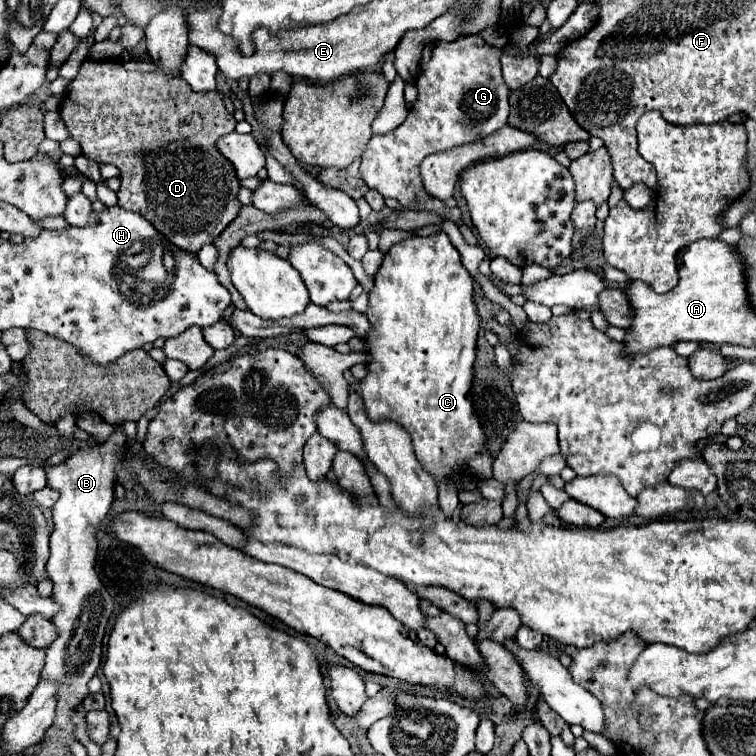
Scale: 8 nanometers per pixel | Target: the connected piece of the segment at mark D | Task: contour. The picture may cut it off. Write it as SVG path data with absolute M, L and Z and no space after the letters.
M86 60L64 94L60 118L86 158L114 164L122 172L118 206L144 216L174 246L196 254L204 244L212 244L240 212L242 204L236 198L240 182L234 166L214 146L220 136L232 132L236 126L220 92L194 92L182 78L160 70L128 72L120 62Z

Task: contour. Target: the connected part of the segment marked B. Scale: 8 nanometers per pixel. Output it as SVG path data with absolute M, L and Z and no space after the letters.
M116 426L114 436L106 444L90 444L88 448L84 446L66 462L46 468L48 486L60 492L60 500L52 508L54 532L50 536L50 558L46 570L54 582L52 598L62 604L62 610L52 618L60 634L46 648L42 678L60 682L54 724L68 732L70 738L74 738L74 724L70 716L74 708L86 698L86 684L100 666L102 640L114 610L114 602L96 572L96 530L112 506L110 492L114 492L112 486L116 480L116 466L122 462L124 448L126 436Z

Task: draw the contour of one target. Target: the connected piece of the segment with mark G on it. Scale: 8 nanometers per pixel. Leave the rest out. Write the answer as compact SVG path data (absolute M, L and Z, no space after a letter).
M480 34L474 36L462 36L452 42L434 42L434 50L428 64L422 64L422 70L416 78L418 88L418 100L408 110L406 120L394 128L388 134L372 136L366 152L362 154L362 178L368 184L368 188L378 190L384 198L396 198L404 208L410 208L414 202L416 192L424 190L420 180L420 162L434 152L444 152L462 144L470 144L476 140L482 140L502 126L506 126L508 120L508 94L510 88L506 86L500 70L500 56L502 50L494 48L484 42Z

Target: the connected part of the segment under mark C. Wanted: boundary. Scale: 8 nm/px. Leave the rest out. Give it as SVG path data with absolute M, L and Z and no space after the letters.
M444 232L434 234L434 236L414 236L408 240L398 242L396 246L392 246L386 254L384 254L384 262L380 266L380 270L374 276L374 288L368 294L368 310L366 316L372 324L370 328L370 336L364 338L368 348L368 374L362 378L360 382L360 396L364 400L364 408L366 414L370 416L370 420L380 422L380 420L392 420L400 426L406 428L406 432L412 438L412 446L416 452L418 462L422 464L422 468L436 480L436 482L456 482L456 480L474 480L476 476L468 470L468 460L480 452L484 452L486 448L486 438L484 438L484 430L482 424L474 412L474 402L470 396L470 388L472 388L472 376L474 376L474 360L476 360L476 340L478 340L478 330L480 330L480 318L476 312L476 304L474 304L474 280L468 274L468 270L462 266L460 254L458 250L452 246L452 242L448 240L448 236Z

